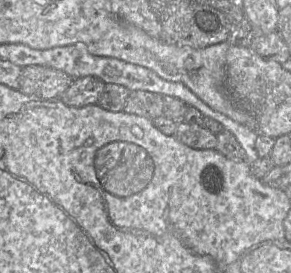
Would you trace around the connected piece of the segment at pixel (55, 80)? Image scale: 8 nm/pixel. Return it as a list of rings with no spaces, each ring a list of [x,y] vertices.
[[[29,65],[21,70],[19,90],[40,99],[59,98],[72,84],[73,78],[65,72],[39,65]]]

